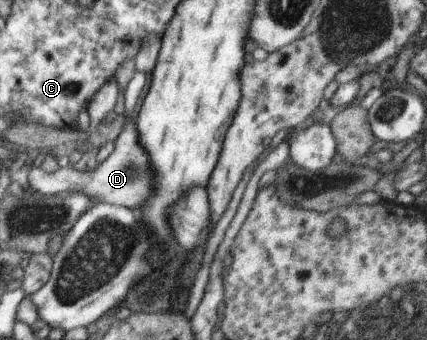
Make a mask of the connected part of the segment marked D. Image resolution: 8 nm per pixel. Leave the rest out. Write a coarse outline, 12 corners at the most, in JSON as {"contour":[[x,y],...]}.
{"contour":[[134,122],[92,171],[48,174],[33,165],[38,197],[74,190],[98,203],[140,208],[154,172]]}

